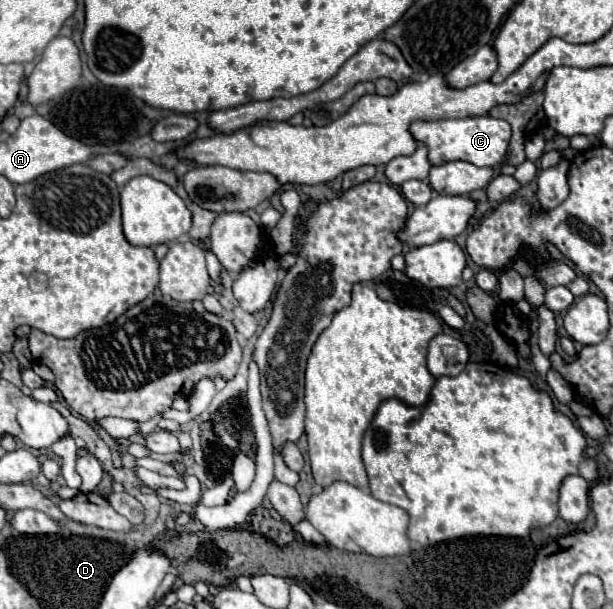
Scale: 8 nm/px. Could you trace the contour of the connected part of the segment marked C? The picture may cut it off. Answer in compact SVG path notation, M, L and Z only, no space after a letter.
M471 116L457 120L437 120L437 122L413 122L409 132L415 140L427 146L427 158L431 166L441 166L453 160L465 160L475 166L497 166L503 162L509 140L511 126L505 120L491 116Z

